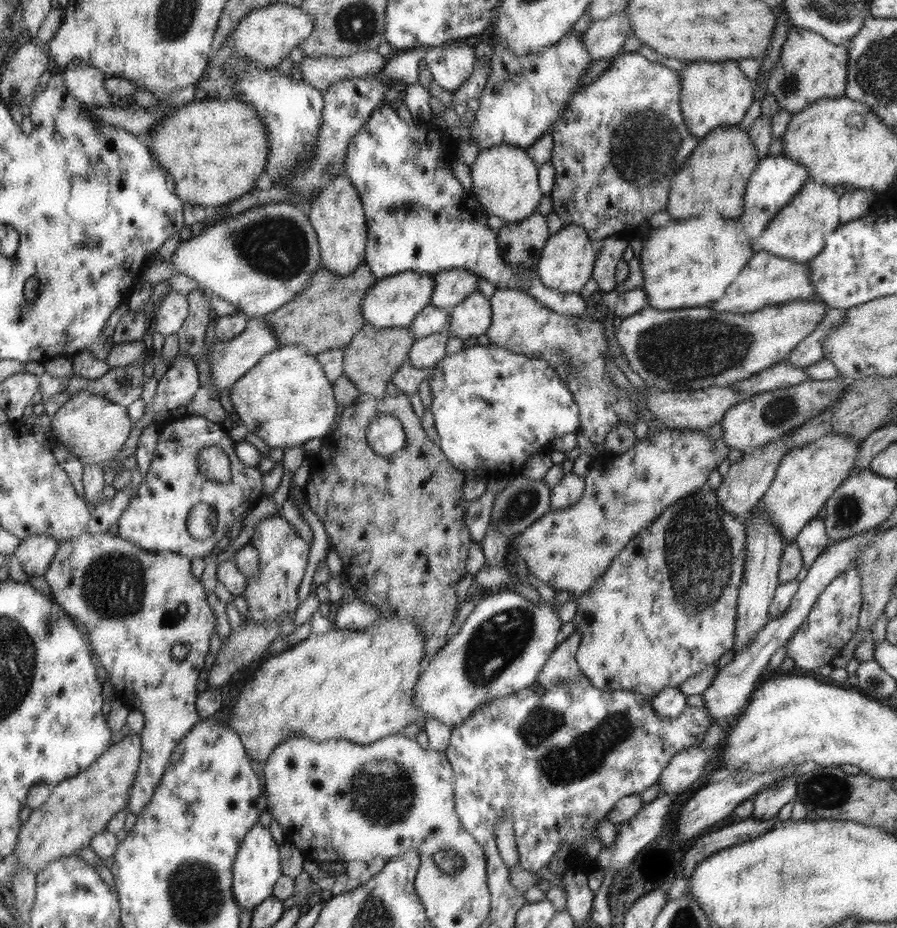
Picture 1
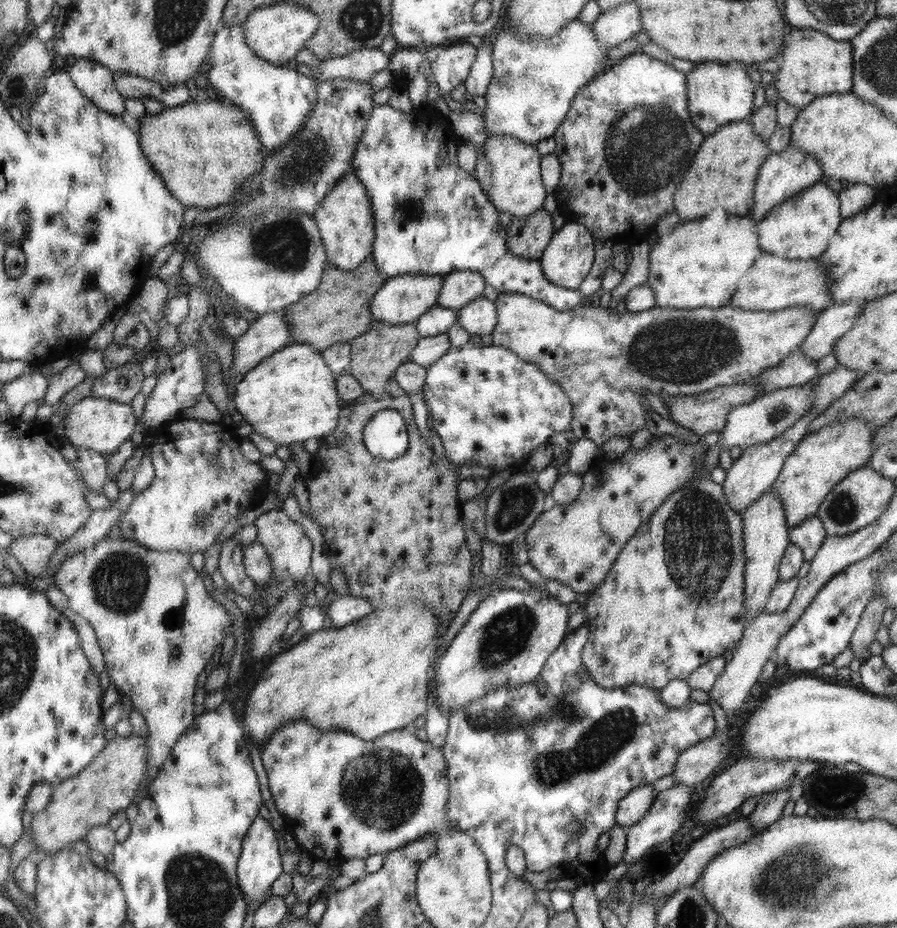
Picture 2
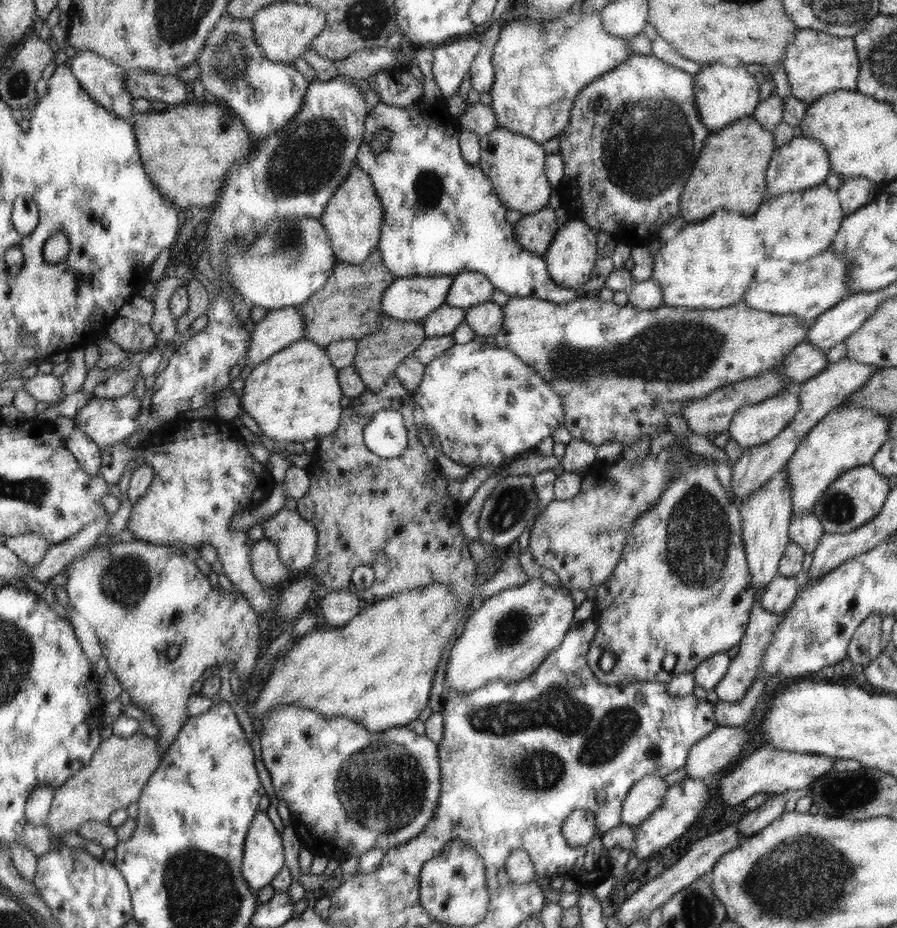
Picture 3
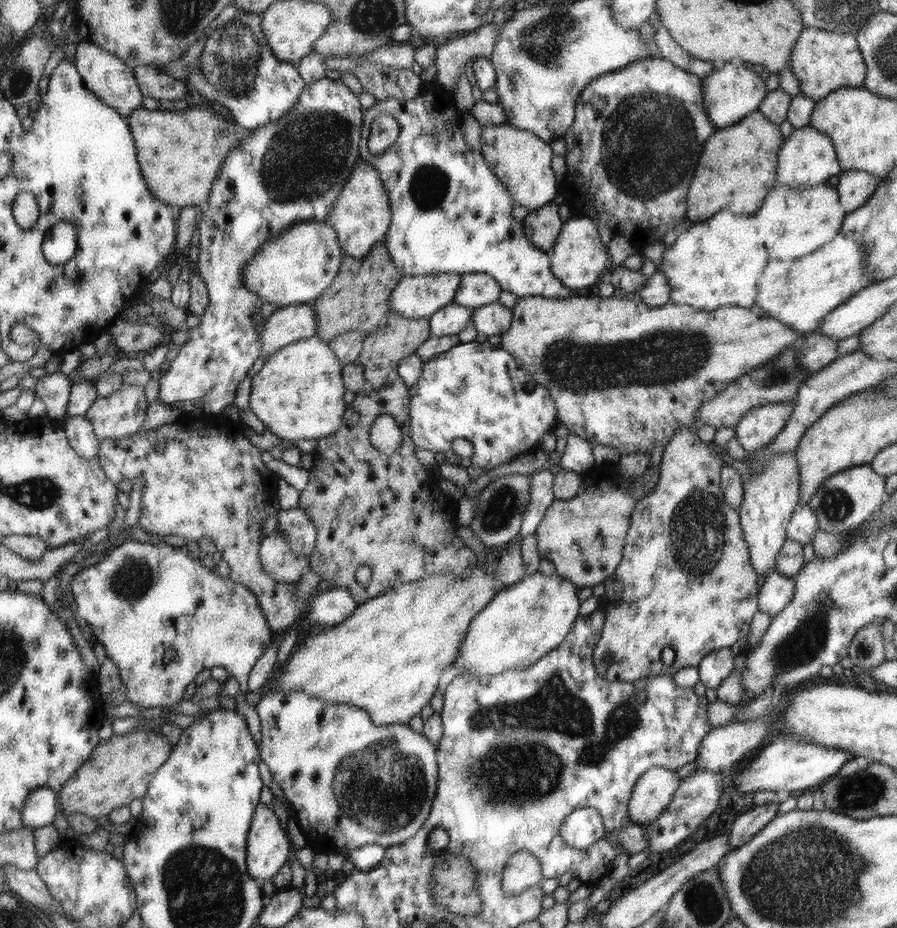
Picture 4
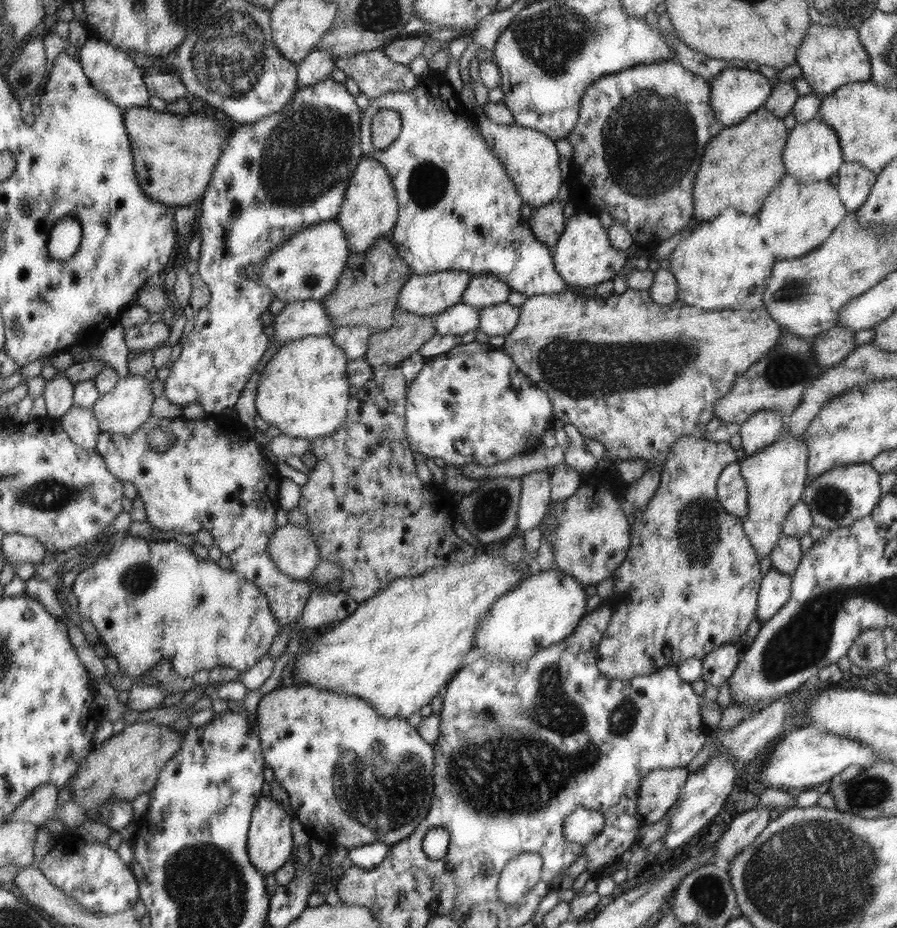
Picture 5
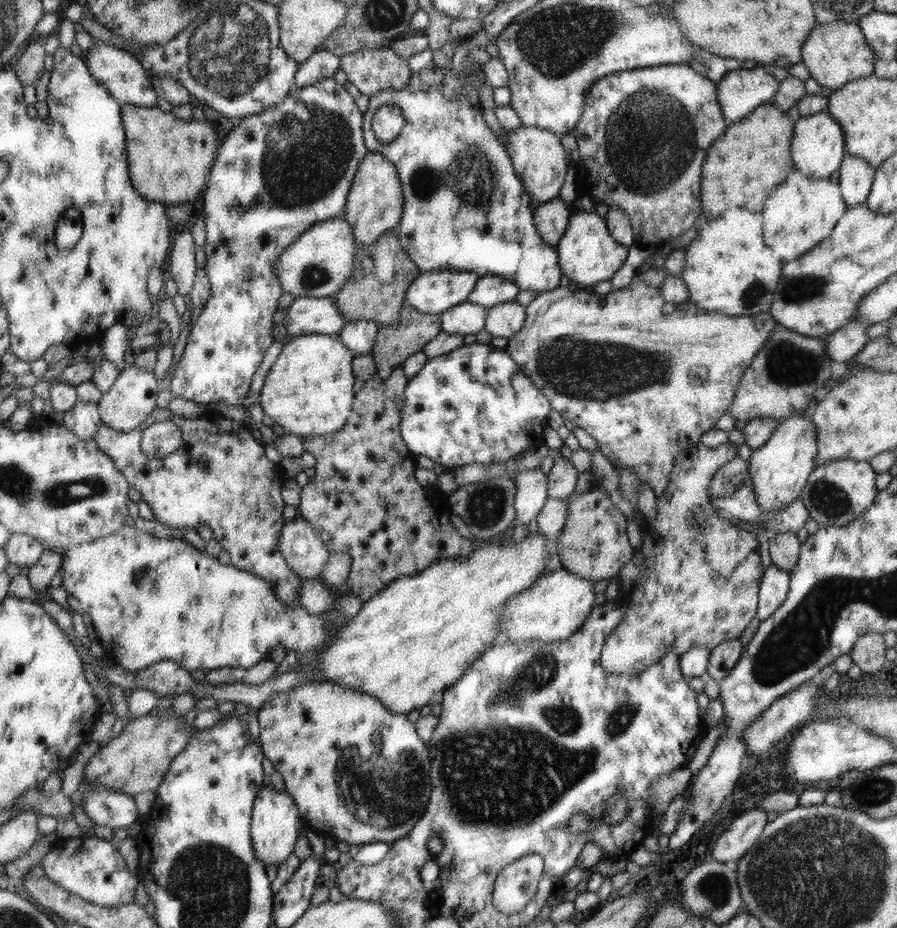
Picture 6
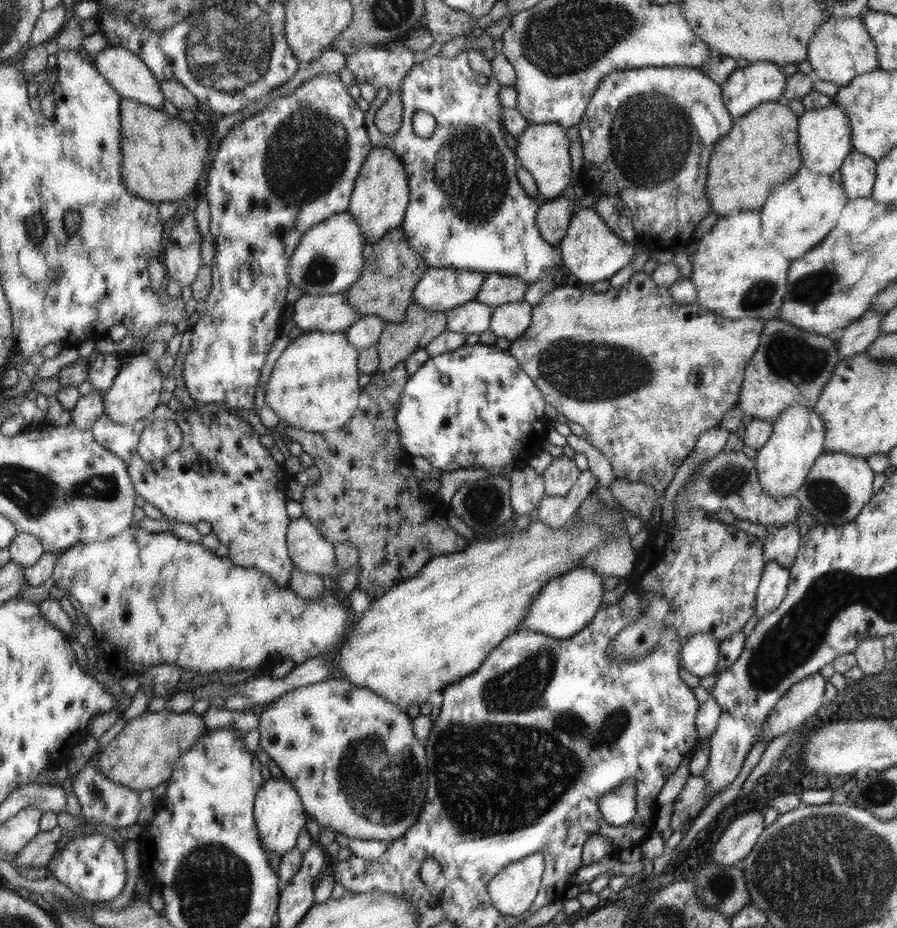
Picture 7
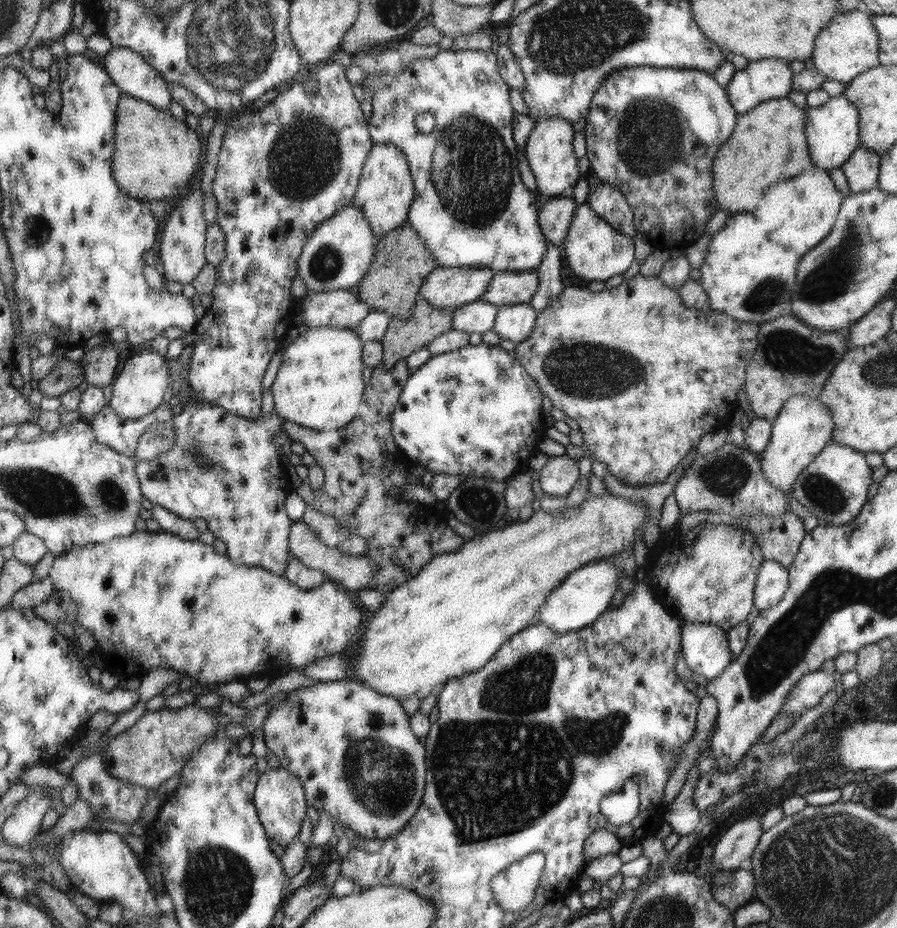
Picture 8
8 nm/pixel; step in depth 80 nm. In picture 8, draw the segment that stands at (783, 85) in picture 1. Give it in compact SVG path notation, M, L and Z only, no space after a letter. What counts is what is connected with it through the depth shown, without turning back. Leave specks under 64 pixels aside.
M858 9L844 14L838 12L817 34L811 57L814 59L814 68L826 80L838 80L847 84L865 70L881 65L879 63L879 38L876 29L872 26L872 15L874 14L861 12Z

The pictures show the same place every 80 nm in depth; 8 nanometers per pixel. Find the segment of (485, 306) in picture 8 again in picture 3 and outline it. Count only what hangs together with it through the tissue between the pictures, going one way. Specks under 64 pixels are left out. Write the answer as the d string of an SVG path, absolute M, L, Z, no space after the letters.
M445 302L434 313L424 318L423 329L427 332L427 338L453 335L463 320L466 320L464 309L450 306Z

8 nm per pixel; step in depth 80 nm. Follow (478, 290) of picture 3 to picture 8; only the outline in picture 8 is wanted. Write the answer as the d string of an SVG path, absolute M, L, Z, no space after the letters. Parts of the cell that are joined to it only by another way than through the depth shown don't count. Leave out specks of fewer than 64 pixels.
M536 271L498 272L480 300L498 307L530 303L539 283L540 278Z

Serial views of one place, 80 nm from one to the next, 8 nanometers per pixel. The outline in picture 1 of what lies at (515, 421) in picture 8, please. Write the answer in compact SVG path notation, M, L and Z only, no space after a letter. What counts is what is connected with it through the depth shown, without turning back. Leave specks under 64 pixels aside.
M492 344L478 345L444 358L433 369L428 378L432 395L430 410L440 436L441 450L466 477L486 471L510 472L511 477L516 477L524 462L541 452L546 442L577 432L579 405L559 371L543 358L518 354Z

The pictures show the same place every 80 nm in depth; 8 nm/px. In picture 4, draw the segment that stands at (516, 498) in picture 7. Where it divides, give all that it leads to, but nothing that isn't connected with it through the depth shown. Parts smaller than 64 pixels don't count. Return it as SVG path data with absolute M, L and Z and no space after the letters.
M550 469L535 472L527 476L530 482L530 504L526 507L522 517L519 532L522 538L534 534L540 524L546 509L555 501L553 493L554 474Z

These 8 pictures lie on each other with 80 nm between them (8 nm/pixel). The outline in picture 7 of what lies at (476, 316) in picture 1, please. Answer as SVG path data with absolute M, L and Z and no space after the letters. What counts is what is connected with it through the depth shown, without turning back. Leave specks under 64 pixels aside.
M526 301L493 307L489 328L498 338L516 341L525 337L533 320L533 306Z

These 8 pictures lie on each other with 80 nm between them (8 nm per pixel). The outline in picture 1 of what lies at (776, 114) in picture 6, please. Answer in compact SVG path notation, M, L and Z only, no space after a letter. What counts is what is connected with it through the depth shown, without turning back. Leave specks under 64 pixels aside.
M739 126L720 127L706 137L699 139L699 144L688 157L688 162L684 164L684 170L680 174L675 174L676 182L672 182L672 196L666 212L672 218L692 218L704 211L716 211L724 216L724 219L738 220L747 206L746 190L750 182L751 174L755 172L760 160L758 149L750 137L750 132L744 131Z

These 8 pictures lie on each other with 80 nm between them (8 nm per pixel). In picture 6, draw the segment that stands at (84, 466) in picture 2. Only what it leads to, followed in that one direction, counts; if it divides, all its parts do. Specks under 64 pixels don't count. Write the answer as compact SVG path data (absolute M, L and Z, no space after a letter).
M79 400L70 410L63 414L63 425L80 438L94 438L94 433L103 424L100 420L96 402L84 402Z

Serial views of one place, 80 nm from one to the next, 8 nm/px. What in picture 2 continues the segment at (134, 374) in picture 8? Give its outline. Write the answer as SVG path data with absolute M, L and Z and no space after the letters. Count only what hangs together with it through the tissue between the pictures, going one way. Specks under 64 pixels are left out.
M90 395L81 401L74 403L63 412L65 442L73 447L89 448L99 452L103 457L110 456L122 446L126 440L130 440L136 418L132 414L130 403L116 402L112 399L96 398Z

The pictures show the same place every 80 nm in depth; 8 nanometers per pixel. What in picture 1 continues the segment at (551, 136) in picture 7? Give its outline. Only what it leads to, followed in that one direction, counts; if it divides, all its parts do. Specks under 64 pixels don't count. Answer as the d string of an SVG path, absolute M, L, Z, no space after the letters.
M501 144L494 148L480 150L476 160L470 167L472 178L472 190L476 199L488 211L488 216L497 216L504 223L524 221L538 208L542 200L542 192L538 188L538 170L536 162L530 157L530 153L520 146Z

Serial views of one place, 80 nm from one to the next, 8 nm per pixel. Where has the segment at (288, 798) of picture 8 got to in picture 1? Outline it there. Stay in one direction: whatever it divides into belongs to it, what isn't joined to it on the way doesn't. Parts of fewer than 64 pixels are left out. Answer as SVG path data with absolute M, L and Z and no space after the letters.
M256 824L242 838L240 848L232 863L232 894L238 908L242 910L254 910L269 897L272 897L275 885L283 876L280 868L280 854L278 854L278 844L268 832L269 828L264 828L262 824Z

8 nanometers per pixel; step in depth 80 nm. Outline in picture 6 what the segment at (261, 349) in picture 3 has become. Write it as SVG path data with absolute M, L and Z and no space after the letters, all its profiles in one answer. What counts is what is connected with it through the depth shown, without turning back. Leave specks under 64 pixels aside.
M332 296L295 298L284 318L288 339L312 334L336 335L346 324L348 320L339 313Z

